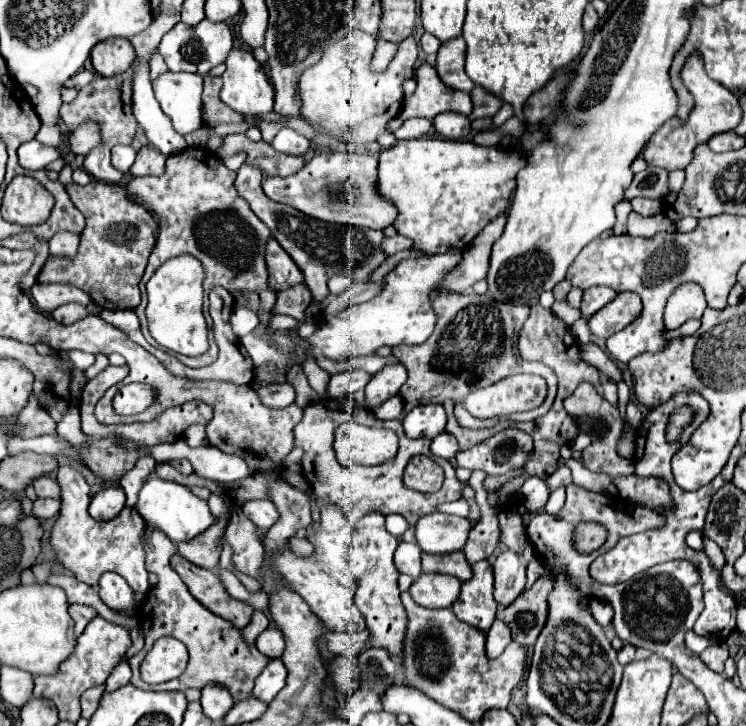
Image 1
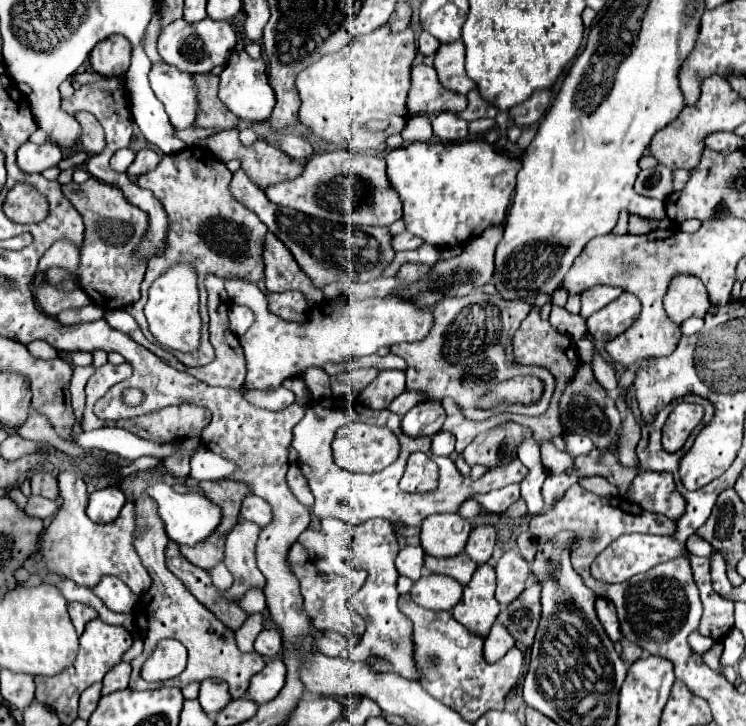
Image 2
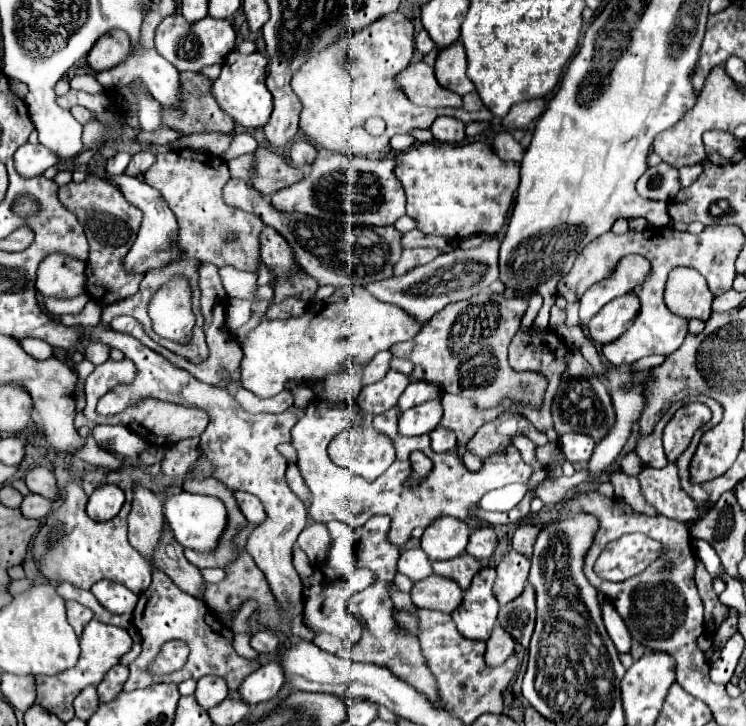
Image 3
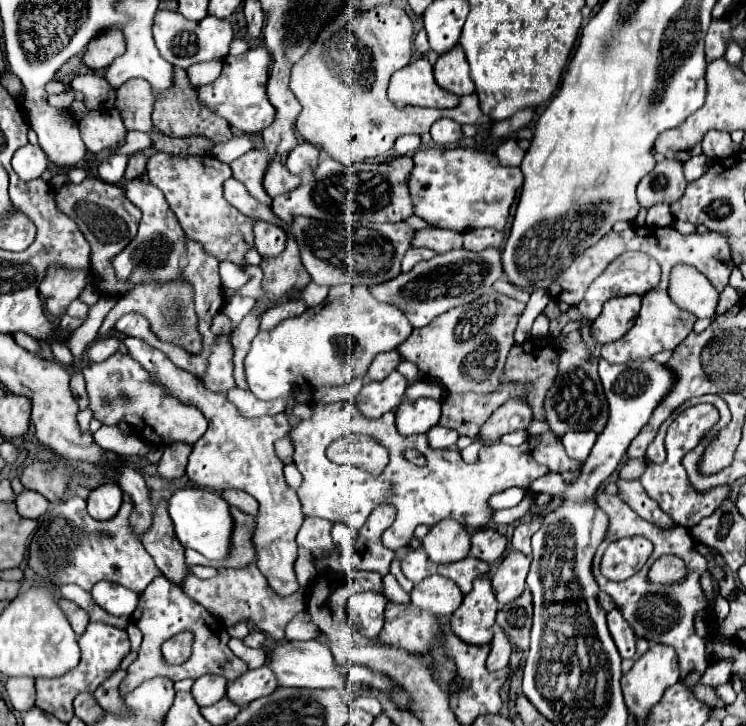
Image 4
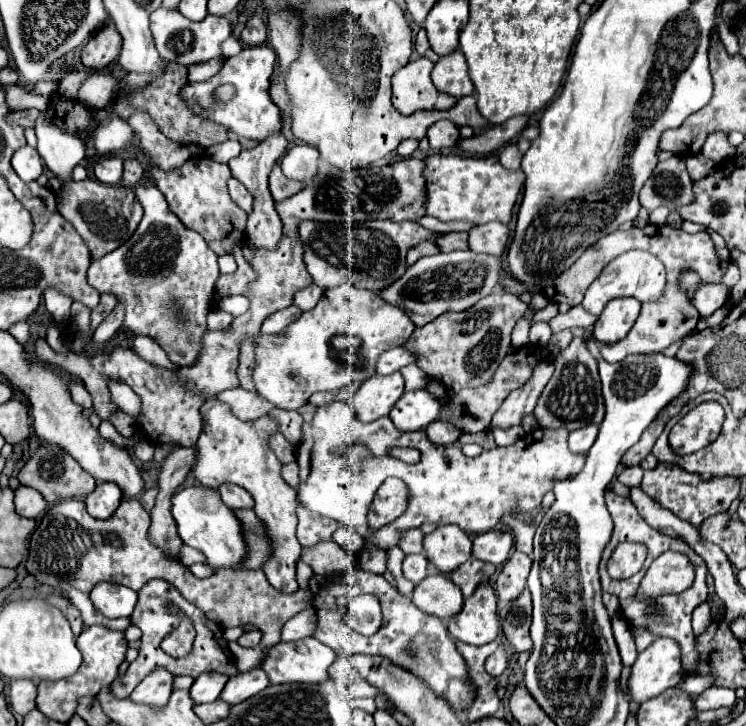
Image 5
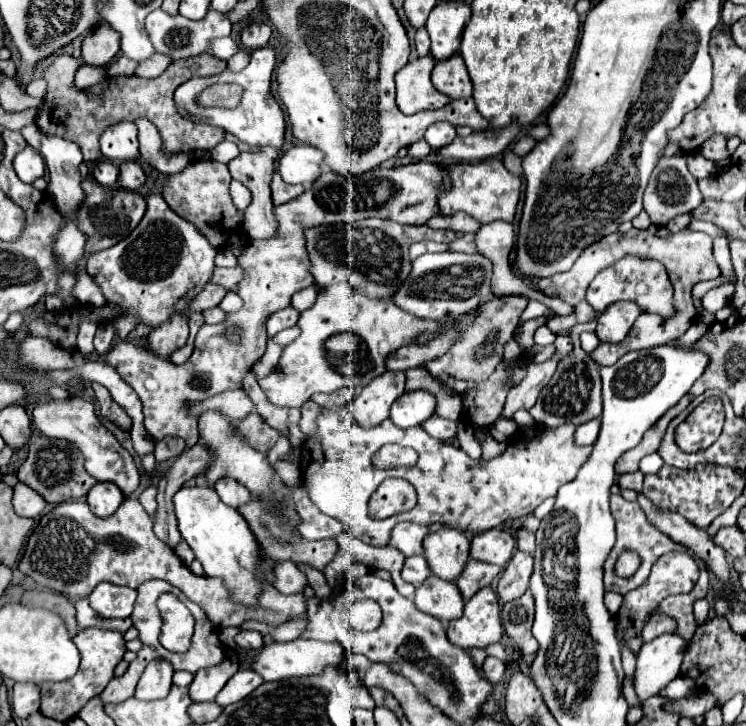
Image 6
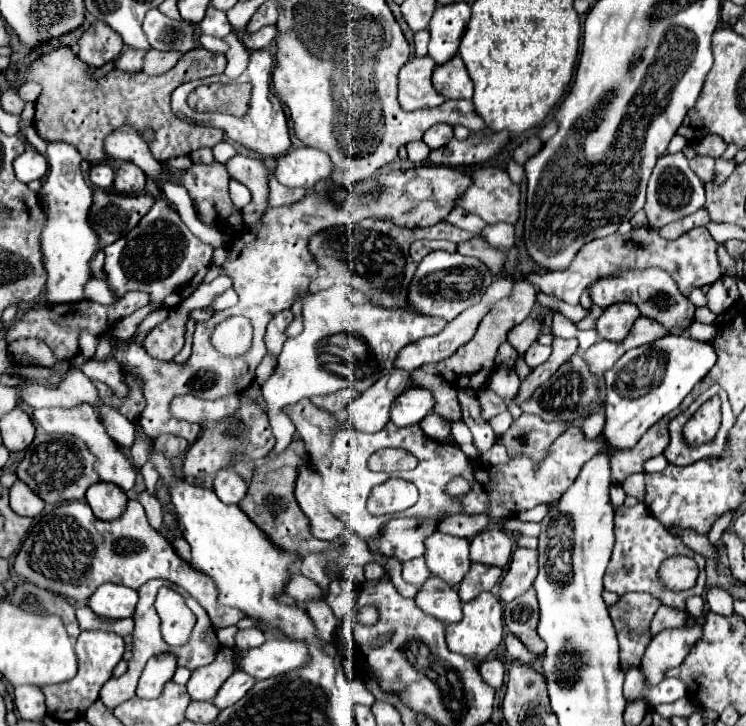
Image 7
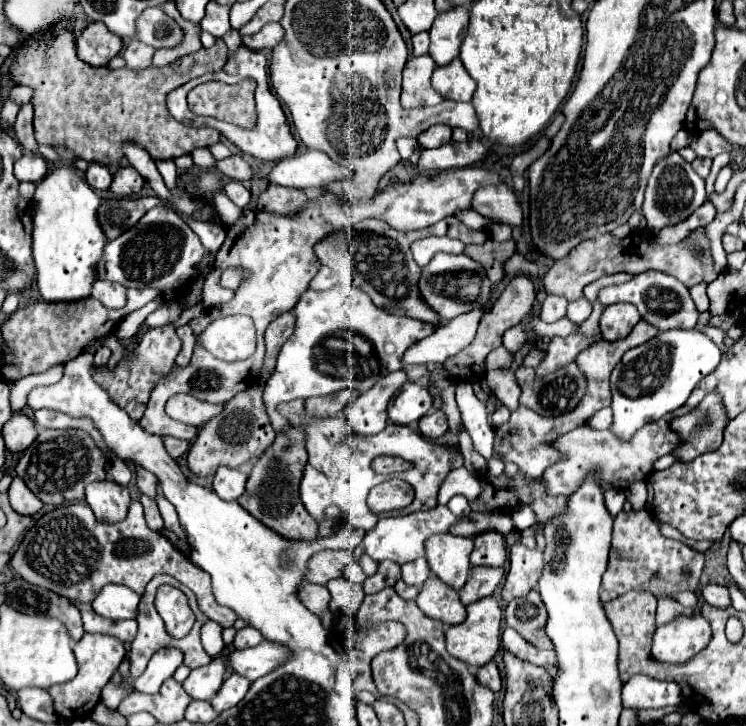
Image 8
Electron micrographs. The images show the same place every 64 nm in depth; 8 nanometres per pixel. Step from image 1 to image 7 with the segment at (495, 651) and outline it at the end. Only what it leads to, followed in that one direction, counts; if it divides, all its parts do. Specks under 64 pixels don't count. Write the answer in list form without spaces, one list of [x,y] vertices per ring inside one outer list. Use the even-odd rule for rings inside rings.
[[[488,658],[484,660],[484,664],[478,666],[480,676],[484,678],[486,684],[490,684],[492,688],[500,688],[502,680],[504,680],[504,664],[498,658]]]

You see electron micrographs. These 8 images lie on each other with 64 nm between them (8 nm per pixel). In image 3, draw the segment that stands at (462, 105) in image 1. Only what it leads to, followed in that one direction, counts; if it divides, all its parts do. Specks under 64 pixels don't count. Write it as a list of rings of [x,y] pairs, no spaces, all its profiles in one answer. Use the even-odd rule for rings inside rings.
[[[426,62],[410,64],[404,72],[398,74],[396,82],[406,92],[408,100],[416,106],[428,106],[428,108],[442,108],[442,106],[460,108],[462,106],[462,96],[452,94],[450,90],[444,90],[436,82],[434,68],[428,66]]]

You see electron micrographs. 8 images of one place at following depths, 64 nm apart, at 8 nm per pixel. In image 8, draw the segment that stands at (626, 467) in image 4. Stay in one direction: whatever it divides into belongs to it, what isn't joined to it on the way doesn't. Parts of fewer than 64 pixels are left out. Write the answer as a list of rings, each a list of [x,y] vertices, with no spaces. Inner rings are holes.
[[[632,482],[626,490],[626,498],[632,502],[634,510],[640,510],[646,506],[646,484],[644,482]]]

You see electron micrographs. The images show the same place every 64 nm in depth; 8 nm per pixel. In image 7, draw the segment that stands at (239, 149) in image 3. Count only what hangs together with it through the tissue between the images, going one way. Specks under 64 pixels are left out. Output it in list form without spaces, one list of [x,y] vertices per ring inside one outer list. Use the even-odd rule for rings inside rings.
[[[220,142],[220,144],[216,144],[214,148],[212,148],[212,152],[214,152],[214,160],[218,160],[218,162],[228,162],[232,156],[236,156],[236,150],[234,150],[234,146],[230,144],[230,142]]]

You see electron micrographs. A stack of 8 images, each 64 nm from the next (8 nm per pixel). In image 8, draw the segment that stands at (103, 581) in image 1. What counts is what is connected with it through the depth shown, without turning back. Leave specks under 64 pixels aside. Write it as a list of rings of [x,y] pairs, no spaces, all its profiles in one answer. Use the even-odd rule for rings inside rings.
[[[108,584],[100,590],[100,594],[92,600],[92,608],[98,616],[108,620],[126,620],[136,618],[140,596],[126,586]]]

